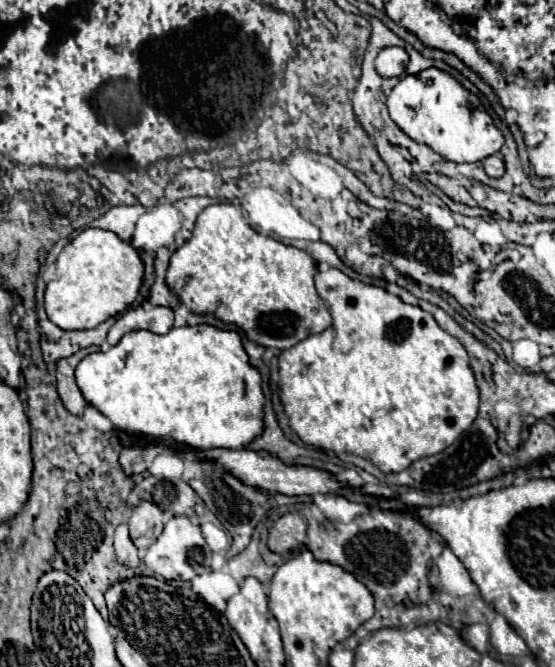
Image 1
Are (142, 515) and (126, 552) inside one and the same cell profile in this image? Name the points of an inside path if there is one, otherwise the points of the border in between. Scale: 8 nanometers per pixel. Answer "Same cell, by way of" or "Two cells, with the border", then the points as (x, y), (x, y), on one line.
Two cells, with the border (127, 523), (132, 543), (134, 543), (134, 545), (141, 552)

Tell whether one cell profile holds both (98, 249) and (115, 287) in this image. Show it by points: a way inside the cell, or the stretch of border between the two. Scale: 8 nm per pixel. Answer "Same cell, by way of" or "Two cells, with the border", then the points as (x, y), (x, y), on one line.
Same cell, by way of (104, 268)

